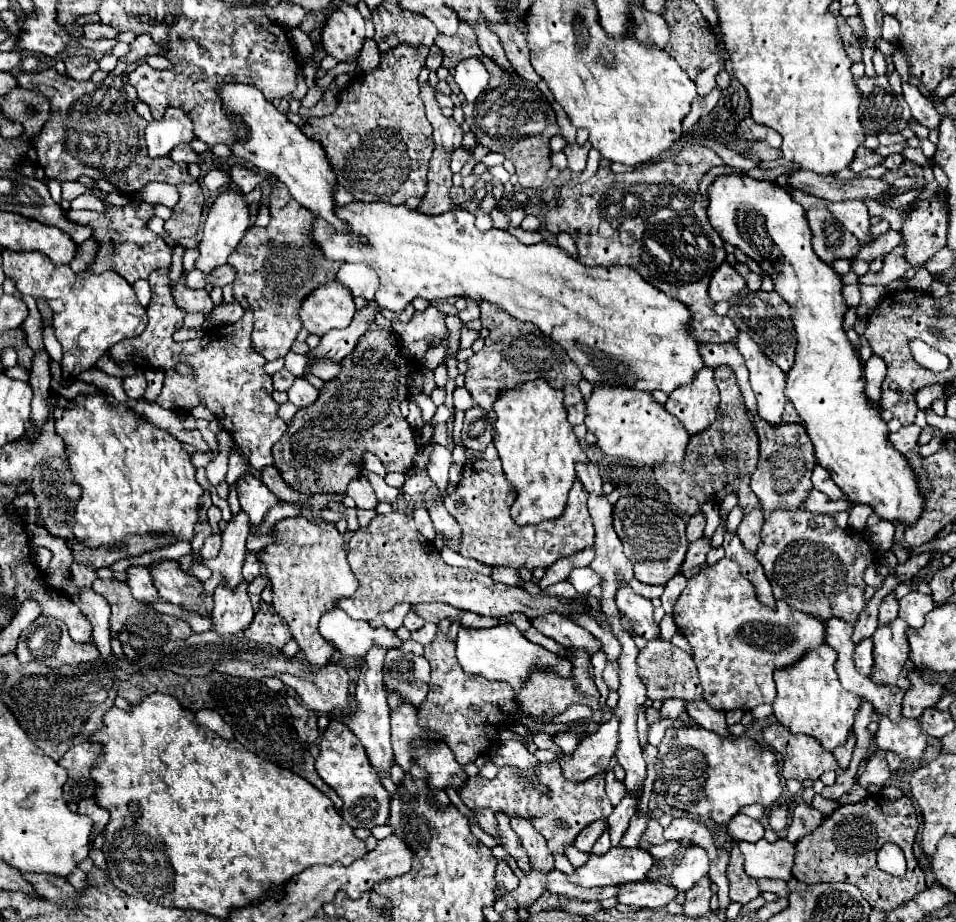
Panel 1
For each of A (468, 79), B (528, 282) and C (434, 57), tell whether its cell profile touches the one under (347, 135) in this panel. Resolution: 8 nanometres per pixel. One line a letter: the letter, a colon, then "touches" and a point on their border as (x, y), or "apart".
A: apart
B: touches (378, 201)
C: touches (426, 56)

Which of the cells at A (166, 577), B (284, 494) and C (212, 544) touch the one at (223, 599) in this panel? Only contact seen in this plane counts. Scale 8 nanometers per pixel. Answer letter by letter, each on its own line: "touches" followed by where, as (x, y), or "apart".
A: touches (212, 607)
B: apart
C: apart

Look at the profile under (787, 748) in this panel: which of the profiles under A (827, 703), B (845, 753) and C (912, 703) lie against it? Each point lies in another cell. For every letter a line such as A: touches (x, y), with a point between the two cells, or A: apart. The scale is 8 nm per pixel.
A: touches (804, 734)
B: touches (835, 760)
C: apart

